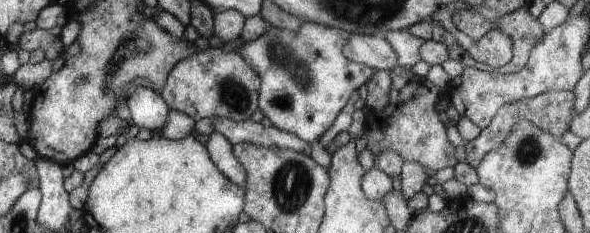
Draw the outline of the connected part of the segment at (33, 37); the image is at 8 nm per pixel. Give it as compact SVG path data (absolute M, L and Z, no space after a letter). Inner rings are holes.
M41 29L23 31L17 39L17 49L27 51L29 55L35 53L35 51L41 51L47 61L53 61L55 57L65 53L65 49L59 41L59 33L53 33L53 31L57 31L57 29L51 29L51 31L41 31Z

